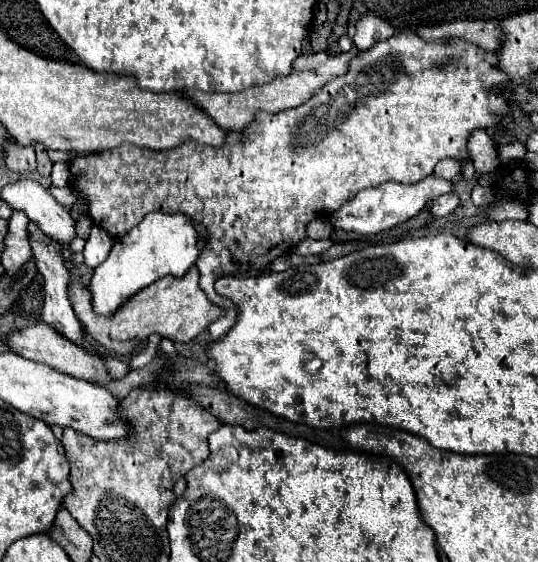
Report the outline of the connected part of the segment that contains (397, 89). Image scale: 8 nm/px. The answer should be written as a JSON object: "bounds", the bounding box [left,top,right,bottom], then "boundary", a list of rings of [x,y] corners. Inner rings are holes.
{"bounds":[69,30,511,341],"boundary":[[[401,30],[395,32],[389,40],[379,42],[377,46],[359,52],[351,62],[349,62],[349,72],[329,80],[319,92],[315,92],[305,104],[295,106],[295,108],[287,108],[275,114],[267,114],[267,112],[259,112],[255,114],[253,122],[249,122],[243,130],[227,130],[227,142],[221,146],[209,146],[209,144],[201,144],[201,142],[183,142],[171,150],[149,150],[149,148],[139,148],[133,144],[121,144],[117,148],[105,150],[103,154],[97,156],[89,156],[89,158],[73,158],[69,162],[71,166],[71,186],[77,192],[83,192],[85,198],[89,200],[89,216],[93,218],[93,222],[97,226],[101,226],[103,230],[107,230],[115,240],[123,238],[133,226],[137,226],[143,216],[147,212],[185,212],[191,218],[203,222],[207,226],[207,230],[211,232],[211,240],[207,242],[205,250],[201,252],[199,260],[197,260],[197,268],[201,272],[199,278],[199,286],[203,288],[203,292],[209,296],[209,300],[215,305],[225,310],[224,316],[218,318],[209,326],[209,332],[213,341],[219,340],[232,328],[235,324],[239,311],[231,300],[223,296],[219,296],[213,290],[213,282],[221,276],[227,274],[237,274],[237,272],[257,272],[263,270],[267,264],[271,264],[277,256],[289,252],[297,242],[301,242],[305,238],[305,226],[307,222],[311,222],[313,218],[319,216],[319,212],[327,212],[331,214],[333,210],[337,210],[339,206],[343,206],[343,202],[347,202],[347,198],[353,198],[357,192],[361,192],[363,188],[371,188],[371,186],[379,186],[387,180],[391,182],[399,182],[399,184],[417,184],[419,180],[427,178],[435,164],[443,158],[459,158],[465,160],[463,166],[463,175],[466,179],[471,179],[475,175],[475,168],[471,162],[471,156],[467,152],[467,138],[471,136],[473,130],[487,130],[491,126],[495,126],[503,116],[507,116],[511,112],[511,102],[507,102],[507,98],[501,94],[509,84],[509,76],[505,72],[501,72],[497,68],[497,56],[493,52],[487,52],[471,42],[459,40],[459,38],[451,38],[451,40],[437,40],[437,42],[427,42],[423,40],[419,34],[411,32],[411,30]]]}

